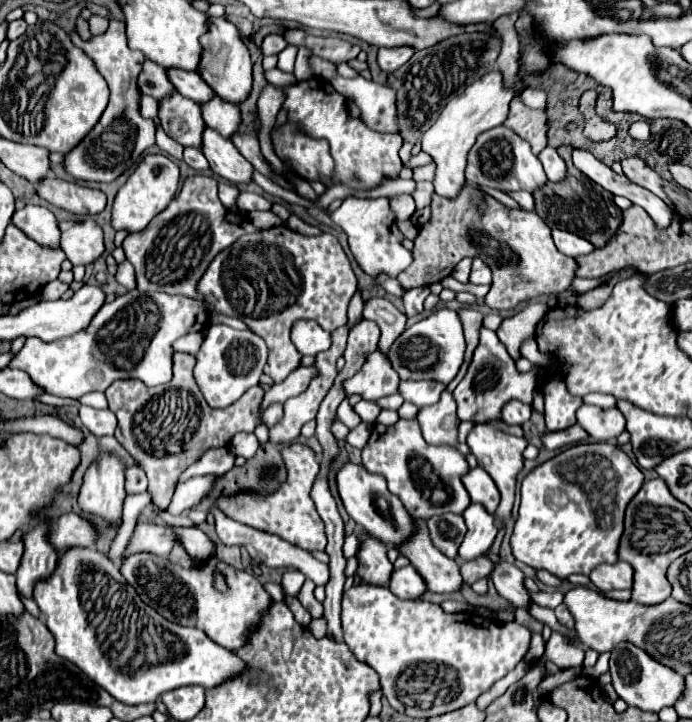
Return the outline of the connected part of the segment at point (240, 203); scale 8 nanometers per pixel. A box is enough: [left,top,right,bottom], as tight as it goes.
[237,192,271,212]

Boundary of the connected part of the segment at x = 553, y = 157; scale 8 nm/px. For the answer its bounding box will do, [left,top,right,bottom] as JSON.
[539,146,565,182]

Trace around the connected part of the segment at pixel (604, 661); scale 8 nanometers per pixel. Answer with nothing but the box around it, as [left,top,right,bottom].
[589,652,610,678]

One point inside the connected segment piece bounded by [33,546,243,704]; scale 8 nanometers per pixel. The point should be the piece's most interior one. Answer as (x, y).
(90, 621)

